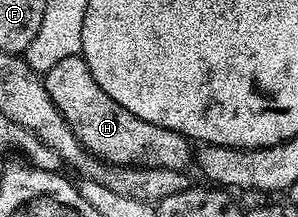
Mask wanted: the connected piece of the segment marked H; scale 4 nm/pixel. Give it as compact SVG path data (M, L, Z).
M80 54L67 56L67 60L55 64L55 68L51 68L45 73L43 81L47 92L53 97L53 103L64 112L75 136L93 157L109 163L110 166L150 166L151 168L184 171L188 162L190 165L190 139L183 137L182 134L171 128L163 128L159 124L139 120L139 116L135 116L135 112L127 112L127 108L123 108L123 104L115 104L115 100L111 100L111 96L107 96L107 92L103 92L103 88L99 88L99 84L95 84L95 76L91 76L91 68L87 68L87 64Z

